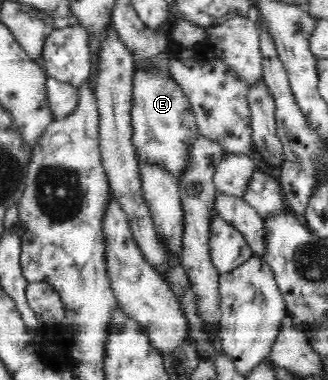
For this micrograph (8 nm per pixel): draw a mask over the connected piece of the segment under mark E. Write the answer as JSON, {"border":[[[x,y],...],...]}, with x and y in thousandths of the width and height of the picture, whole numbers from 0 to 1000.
{"border":[[[418,192],[405,261],[409,282],[402,289],[409,337],[402,371],[418,389],[418,408],[427,421],[466,421],[466,426],[497,432],[497,437],[515,442],[515,450],[543,466],[561,437],[570,397],[576,397],[576,387],[582,387],[582,371],[607,361],[595,311],[588,311],[588,300],[582,300],[582,289],[576,289],[576,274],[570,274],[570,263],[564,263],[564,253],[558,253],[555,239],[546,237],[546,226],[527,216],[527,208],[503,216],[503,211],[491,211],[491,205],[479,200],[479,192]]]}

